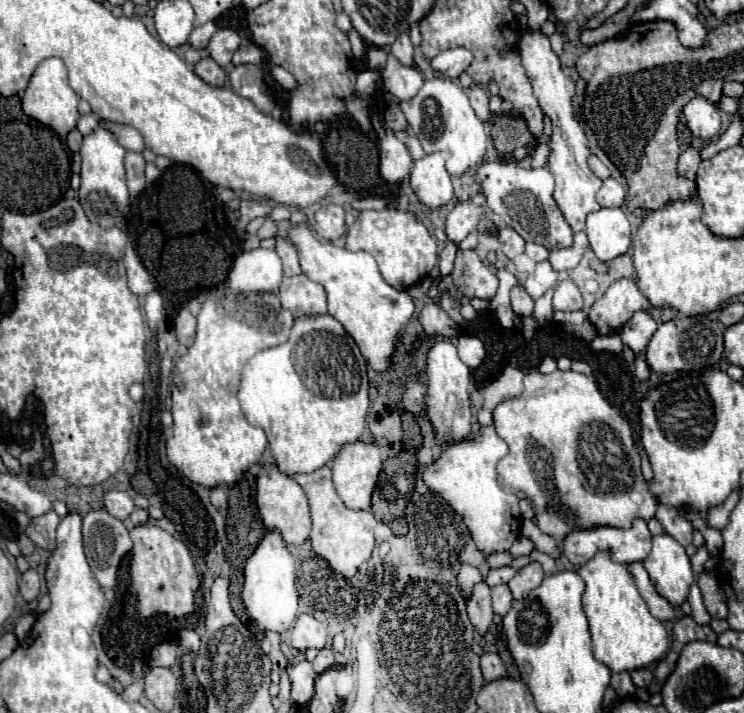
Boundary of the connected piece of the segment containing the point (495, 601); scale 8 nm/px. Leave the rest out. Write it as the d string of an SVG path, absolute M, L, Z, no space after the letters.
M496 585L492 587L492 605L494 605L494 613L498 615L506 615L512 607L512 593L508 589L508 585Z

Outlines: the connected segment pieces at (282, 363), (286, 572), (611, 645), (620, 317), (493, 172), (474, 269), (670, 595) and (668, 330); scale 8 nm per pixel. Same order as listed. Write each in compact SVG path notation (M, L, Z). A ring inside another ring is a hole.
M332 315L296 319L292 335L284 345L266 349L248 361L242 373L238 399L246 419L266 431L278 469L286 475L312 473L334 459L346 443L356 443L364 431L370 407L366 361L354 339Z
M266 529L262 541L254 549L252 557L246 559L242 601L250 617L264 629L284 633L296 621L298 615L298 593L296 593L296 565L294 557L282 541L280 529Z
M596 553L594 559L578 569L578 575L586 585L582 595L582 609L588 617L596 661L604 663L612 673L620 673L646 667L666 655L666 627L648 611L648 605L640 597L626 565L612 561L608 553Z
M618 279L590 307L588 319L596 327L598 335L612 335L612 331L620 331L624 327L624 323L628 323L630 317L640 309L650 313L660 323L662 309L656 309L648 303L648 299L640 293L636 281Z
M518 161L504 163L482 163L476 169L478 183L482 193L486 195L488 207L506 219L506 225L520 233L526 241L544 245L544 247L572 247L572 229L560 213L556 201L552 199L554 177L546 167L540 169L524 169Z
M458 251L452 281L468 299L490 301L498 289L498 277L478 259L476 251Z
M668 533L652 537L652 551L644 559L656 591L674 607L680 607L688 599L690 585L694 583L690 559L678 541Z
M678 317L668 323L662 323L652 335L646 347L646 363L654 373L676 373L676 371L700 371L712 367L720 361L724 353L724 325L704 317Z

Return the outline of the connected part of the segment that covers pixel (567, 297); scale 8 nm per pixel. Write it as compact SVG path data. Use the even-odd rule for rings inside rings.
M570 279L558 283L558 287L554 289L554 309L558 309L558 311L582 309L582 295Z

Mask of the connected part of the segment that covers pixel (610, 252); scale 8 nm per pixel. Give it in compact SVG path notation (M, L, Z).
M600 209L586 219L586 233L596 257L610 261L630 251L632 225L624 209Z

